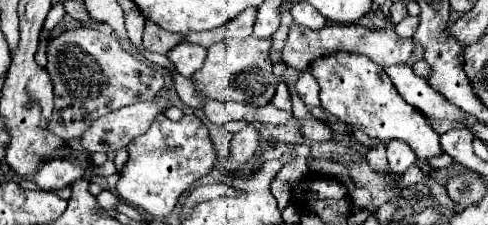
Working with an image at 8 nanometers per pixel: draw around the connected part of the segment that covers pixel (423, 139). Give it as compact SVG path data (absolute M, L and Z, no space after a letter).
M330 55L312 63L310 73L320 85L322 107L352 129L360 129L368 137L380 139L382 143L390 143L392 139L404 141L416 153L416 159L426 165L430 165L432 157L444 153L440 147L440 135L432 129L426 115L406 103L386 71L382 67L376 67L376 63L372 63L372 59L368 59L366 55Z

